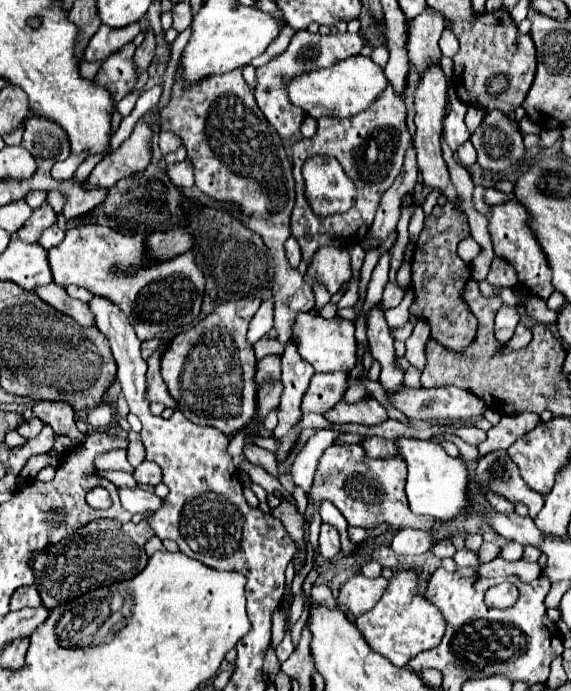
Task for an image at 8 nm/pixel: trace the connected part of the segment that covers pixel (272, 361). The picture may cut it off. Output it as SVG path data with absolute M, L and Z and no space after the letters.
M267 355L257 361L257 417L241 429L245 437L257 437L251 429L261 427L263 419L279 409L279 399L283 395L283 381L281 381L281 355Z

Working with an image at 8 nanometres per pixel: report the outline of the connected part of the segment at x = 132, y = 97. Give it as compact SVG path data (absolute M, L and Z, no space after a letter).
M142 90L129 93L129 95L125 96L120 102L117 103L117 111L122 117L126 117L129 113L131 113L141 93Z

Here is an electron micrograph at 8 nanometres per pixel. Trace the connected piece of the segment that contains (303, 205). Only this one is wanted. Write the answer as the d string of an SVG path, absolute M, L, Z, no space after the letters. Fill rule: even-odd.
M393 87L371 105L371 109L365 109L363 113L355 117L323 117L319 119L317 135L311 139L301 139L293 145L293 177L297 183L297 203L291 215L291 233L301 245L301 255L307 265L311 265L313 255L321 247L353 247L363 241L367 235L367 229L373 223L373 217L377 213L377 207L381 203L383 193L393 185L395 177L401 173L405 151L413 145L413 137L407 129L407 107L403 99L393 91ZM315 155L329 155L335 157L347 177L357 185L357 199L353 207L347 213L335 213L329 217L319 217L311 213L311 205L305 197L305 181L301 175L301 167L309 157Z

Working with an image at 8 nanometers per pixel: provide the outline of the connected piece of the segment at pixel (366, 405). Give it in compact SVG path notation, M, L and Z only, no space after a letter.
M361 399L359 403L339 401L335 409L327 411L325 417L331 423L359 423L359 425L381 425L389 419L387 409L377 399Z

